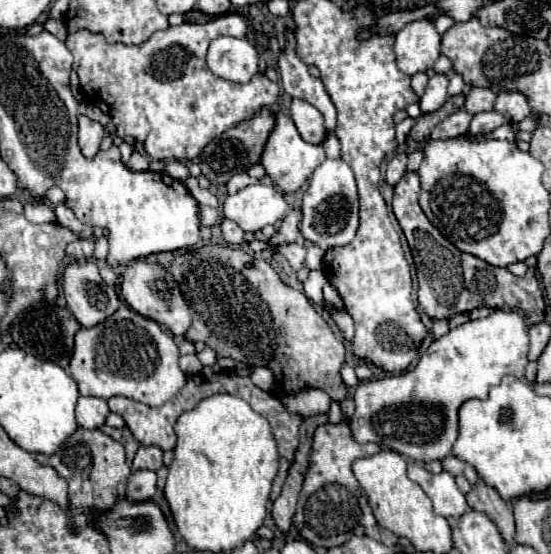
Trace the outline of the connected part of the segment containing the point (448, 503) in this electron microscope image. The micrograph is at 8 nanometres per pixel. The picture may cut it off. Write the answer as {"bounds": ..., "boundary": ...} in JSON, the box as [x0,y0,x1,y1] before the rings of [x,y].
{"bounds":[408,464,468,518],"boundary":[[[410,464],[408,476],[428,494],[436,514],[444,518],[460,518],[468,510],[466,496],[458,490],[454,478],[448,472],[430,474],[420,464]]]}

